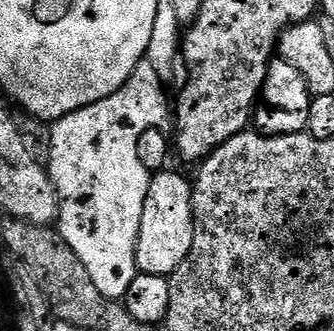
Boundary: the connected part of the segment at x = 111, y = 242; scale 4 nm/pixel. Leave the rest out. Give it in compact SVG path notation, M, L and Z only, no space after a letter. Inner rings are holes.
M144 61L135 66L135 72L128 77L125 81L125 85L117 89L109 97L105 97L93 105L85 105L85 109L77 109L65 117L54 120L54 122L50 124L52 149L45 166L51 176L51 184L55 186L55 192L59 194L57 230L59 236L69 245L69 249L73 249L73 253L77 253L81 265L85 265L85 273L89 273L93 285L97 285L97 289L101 289L101 293L106 299L122 300L124 296L126 296L129 285L133 285L135 276L139 271L139 266L135 260L137 237L141 233L141 213L145 213L145 197L149 193L152 172L147 171L145 165L141 165L141 160L137 158L137 137L141 137L141 133L145 133L145 129L149 129L150 127L162 128L164 126L163 122L165 122L166 119L168 122L169 95L167 99L166 93L163 92L163 87L165 87L164 80L159 79L153 66L151 66L149 62Z

